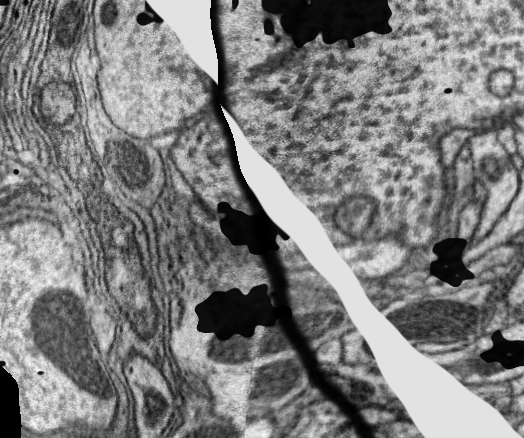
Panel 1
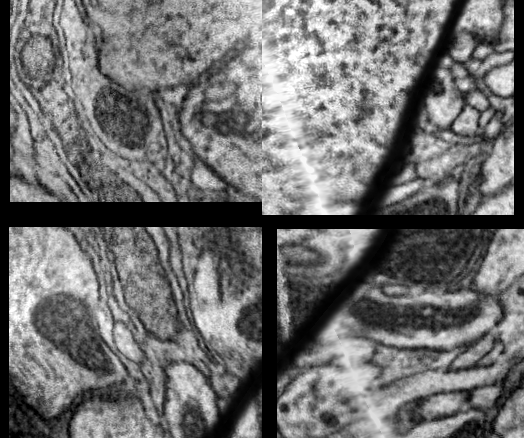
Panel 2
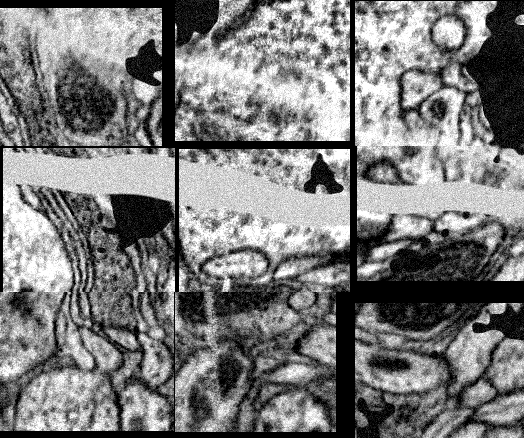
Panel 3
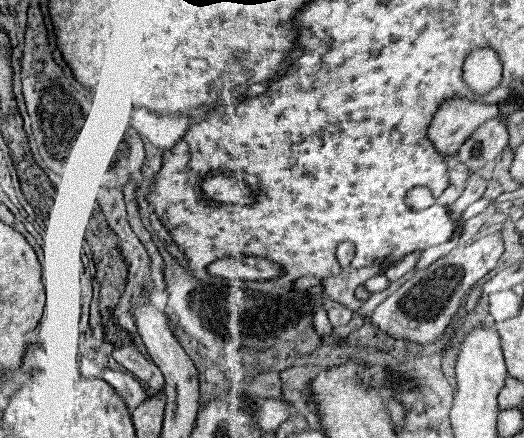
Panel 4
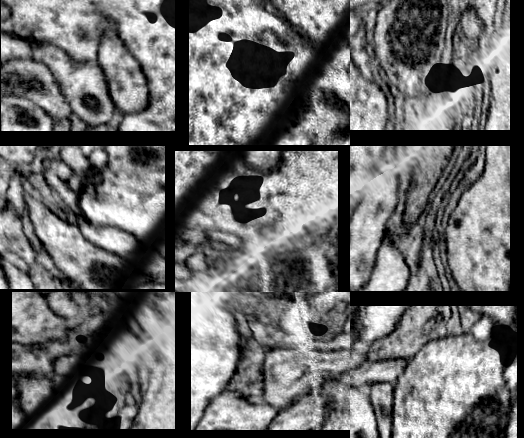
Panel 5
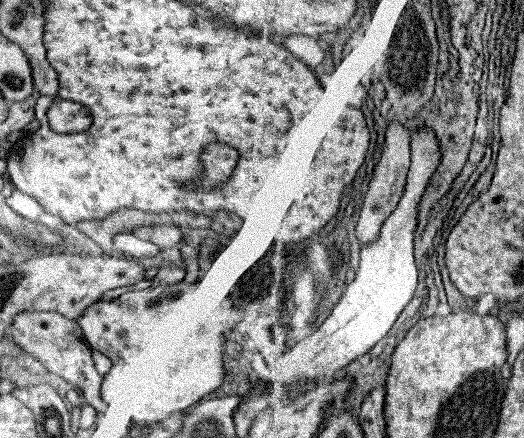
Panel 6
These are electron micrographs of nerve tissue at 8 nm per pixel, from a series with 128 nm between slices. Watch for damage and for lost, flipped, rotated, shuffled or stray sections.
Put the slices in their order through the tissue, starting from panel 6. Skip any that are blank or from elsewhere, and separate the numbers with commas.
6, 5, 4, 3, 2, 1

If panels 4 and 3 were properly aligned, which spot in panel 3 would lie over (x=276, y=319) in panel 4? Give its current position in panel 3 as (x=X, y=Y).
(x=243, y=300)

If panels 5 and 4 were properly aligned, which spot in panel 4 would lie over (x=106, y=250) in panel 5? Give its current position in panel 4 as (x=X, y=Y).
(x=438, y=261)

